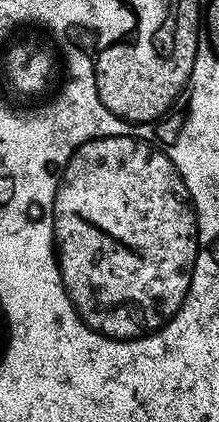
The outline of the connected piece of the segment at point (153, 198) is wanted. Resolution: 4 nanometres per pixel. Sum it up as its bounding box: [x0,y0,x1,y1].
[54,134,198,338]

